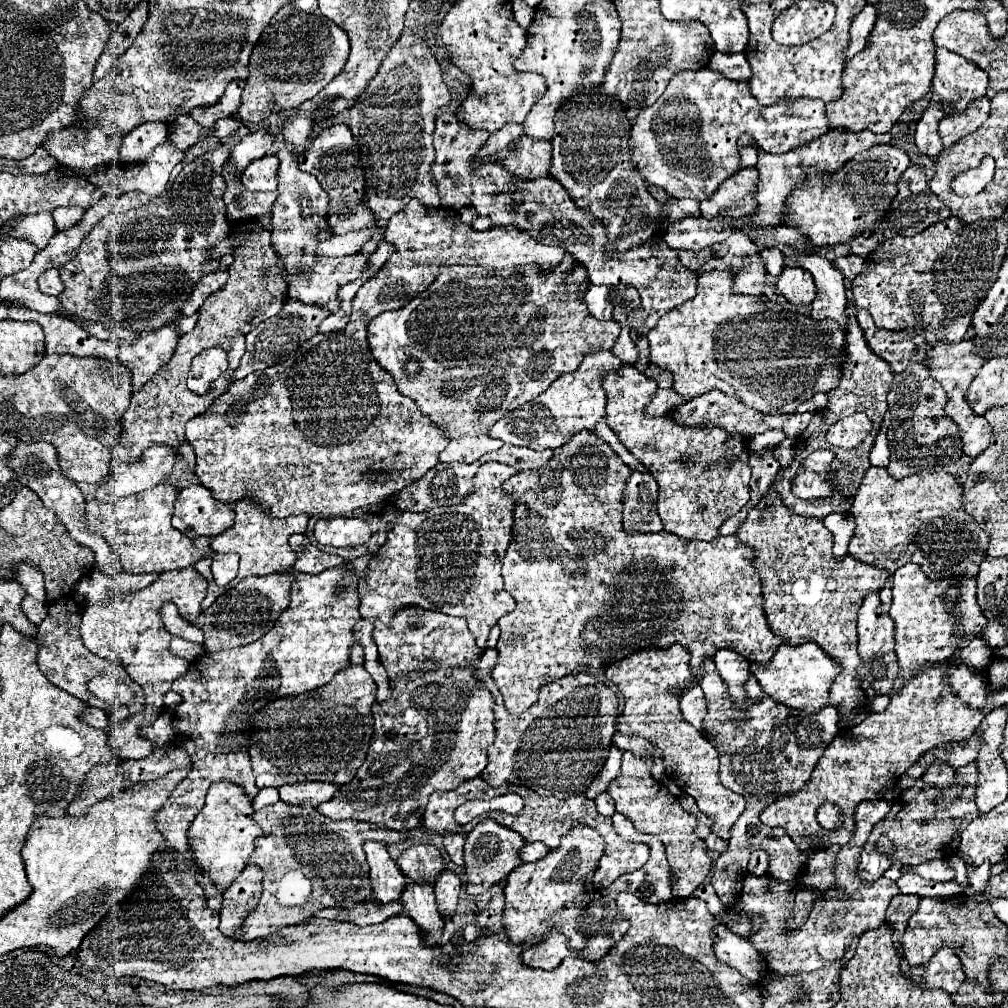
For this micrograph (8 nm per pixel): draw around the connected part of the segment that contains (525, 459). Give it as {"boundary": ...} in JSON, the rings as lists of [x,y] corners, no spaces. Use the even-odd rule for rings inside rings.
{"boundary":[[[517,448],[515,452],[519,454],[521,466],[527,466],[527,468],[539,468],[539,466],[543,466],[551,458],[551,450],[533,452],[533,450],[527,450],[527,448]]]}

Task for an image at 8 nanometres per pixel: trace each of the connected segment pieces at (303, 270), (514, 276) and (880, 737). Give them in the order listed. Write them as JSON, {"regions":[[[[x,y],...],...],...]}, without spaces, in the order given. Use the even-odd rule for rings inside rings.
{"regions":[[[[283,146],[277,152],[279,158],[279,176],[277,176],[277,200],[271,208],[271,224],[273,224],[273,238],[271,244],[275,246],[277,254],[281,256],[285,270],[289,274],[289,296],[303,300],[307,304],[323,304],[331,312],[339,308],[337,302],[337,286],[343,286],[355,278],[363,270],[367,258],[361,254],[353,254],[353,259],[318,259],[313,256],[313,250],[319,240],[329,238],[327,226],[327,192],[321,188],[315,176],[309,172],[299,172],[297,154],[291,146]]],[[[567,252],[561,264],[551,270],[527,264],[521,272],[507,272],[507,268],[503,268],[489,276],[467,276],[461,282],[449,282],[437,276],[427,290],[415,296],[415,300],[399,310],[381,312],[369,322],[367,340],[375,360],[383,368],[389,368],[399,392],[411,396],[421,412],[427,412],[431,420],[447,428],[449,444],[441,452],[441,462],[471,464],[483,454],[497,450],[503,442],[487,436],[491,420],[481,420],[485,412],[495,410],[507,414],[519,404],[531,402],[561,374],[577,370],[583,356],[615,346],[621,324],[617,320],[597,320],[587,312],[587,304],[583,296],[579,296],[579,286],[583,284],[591,284],[589,272]],[[409,358],[417,358],[423,364],[423,374],[417,378],[407,378],[403,374],[403,362]]],[[[933,668],[929,672],[923,672],[919,676],[915,676],[913,680],[909,680],[899,692],[895,692],[891,696],[889,706],[883,712],[869,712],[867,718],[857,724],[851,726],[847,730],[841,730],[835,740],[827,746],[827,752],[823,754],[823,760],[819,760],[819,764],[815,766],[815,772],[811,774],[811,780],[807,782],[807,788],[801,788],[799,792],[795,792],[795,796],[785,796],[783,800],[775,800],[775,804],[767,806],[761,812],[761,822],[767,826],[781,826],[787,830],[787,834],[793,838],[793,842],[797,846],[801,846],[803,850],[823,850],[829,848],[833,844],[847,844],[851,838],[851,832],[855,828],[853,822],[853,810],[859,802],[863,800],[875,800],[875,798],[883,798],[883,792],[887,788],[893,788],[897,778],[913,764],[917,762],[917,758],[925,752],[935,748],[937,744],[947,744],[947,742],[955,742],[955,740],[963,740],[969,734],[973,734],[977,730],[977,726],[983,720],[983,712],[973,710],[969,706],[965,706],[953,692],[949,686],[949,680],[945,678],[945,670],[943,668]],[[825,802],[831,802],[835,806],[839,806],[843,820],[843,826],[835,828],[835,830],[825,830],[815,814],[817,808]]]]}

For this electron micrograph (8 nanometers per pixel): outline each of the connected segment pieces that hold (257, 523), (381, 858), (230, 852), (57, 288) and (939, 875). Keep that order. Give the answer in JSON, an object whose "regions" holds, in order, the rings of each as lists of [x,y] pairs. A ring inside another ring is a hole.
{"regions":[[[[235,502],[235,506],[231,506],[235,512],[235,522],[231,528],[223,530],[221,534],[217,534],[211,540],[211,548],[217,552],[237,552],[241,558],[241,566],[239,566],[239,576],[231,582],[237,584],[243,578],[249,576],[267,576],[279,570],[285,570],[289,566],[293,566],[295,562],[295,552],[291,552],[291,546],[287,542],[287,538],[291,534],[299,534],[307,530],[307,522],[309,516],[307,514],[299,514],[299,516],[287,516],[287,518],[271,518],[267,514],[263,514],[263,510],[253,504],[253,502]]],[[[365,840],[363,850],[371,866],[373,896],[381,902],[397,900],[399,894],[403,892],[403,884],[407,884],[407,878],[395,864],[395,860],[389,856],[387,846],[377,840]]],[[[221,780],[211,784],[207,802],[189,828],[189,848],[193,850],[193,856],[201,864],[201,868],[211,874],[211,880],[219,888],[227,888],[227,884],[231,884],[231,880],[239,876],[239,872],[245,868],[247,858],[255,850],[253,840],[261,834],[261,828],[255,824],[253,812],[253,800],[247,796],[247,792],[229,780]]],[[[57,268],[45,270],[45,272],[37,278],[37,284],[39,284],[39,290],[41,290],[43,294],[51,294],[51,296],[59,296],[61,290],[63,290],[63,282],[59,280],[59,270],[57,270]]],[[[929,860],[919,866],[903,866],[903,872],[911,872],[911,870],[927,880],[937,880],[937,882],[953,880],[953,870],[949,868],[947,860]]]]}

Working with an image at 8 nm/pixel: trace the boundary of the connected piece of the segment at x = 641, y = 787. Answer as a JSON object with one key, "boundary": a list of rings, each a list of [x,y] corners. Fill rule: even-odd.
{"boundary":[[[623,752],[621,774],[617,780],[613,780],[607,792],[611,794],[611,798],[615,798],[617,812],[627,816],[639,832],[661,838],[661,842],[667,848],[667,862],[671,866],[671,888],[679,898],[687,898],[707,878],[711,870],[711,858],[707,854],[703,840],[697,838],[695,834],[697,826],[695,816],[685,812],[679,804],[679,799],[675,798],[661,782],[653,780],[651,768],[653,768],[653,756],[641,758],[635,756],[633,752]],[[621,802],[627,804],[627,812],[619,810]]]}

